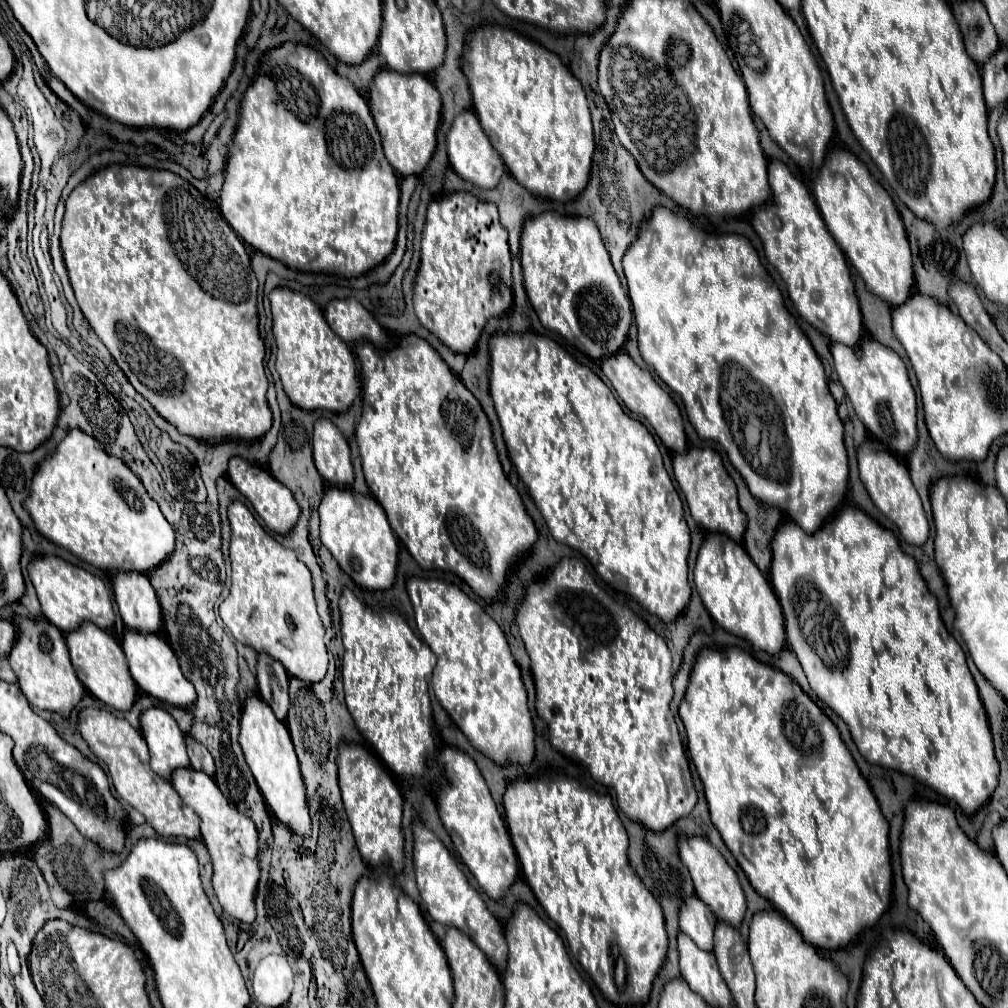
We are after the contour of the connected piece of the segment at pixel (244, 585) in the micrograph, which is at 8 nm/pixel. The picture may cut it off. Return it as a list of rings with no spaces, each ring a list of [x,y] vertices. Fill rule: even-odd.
[[[233,501],[227,509],[227,517],[229,517],[229,525],[231,525],[231,547],[229,547],[229,557],[231,557],[231,593],[225,599],[225,603],[221,603],[219,607],[219,615],[223,619],[223,623],[229,627],[231,635],[245,645],[251,645],[255,651],[265,651],[271,657],[279,659],[283,663],[283,667],[289,671],[289,675],[299,677],[303,681],[321,681],[327,673],[327,647],[325,647],[325,631],[321,625],[321,619],[317,615],[315,609],[315,599],[313,599],[313,583],[311,583],[311,573],[309,569],[295,557],[295,553],[287,547],[283,547],[281,543],[277,543],[273,537],[269,537],[269,533],[257,523],[257,519],[253,517],[253,513],[241,503],[241,501]],[[253,539],[257,543],[261,543],[261,551],[257,551],[257,555],[253,557]],[[259,609],[259,617],[261,617],[261,609],[263,609],[263,617],[265,617],[265,609],[269,609],[271,613],[277,613],[283,617],[287,617],[287,623],[281,625],[281,633],[279,635],[261,635],[259,627],[255,627],[255,613]]]

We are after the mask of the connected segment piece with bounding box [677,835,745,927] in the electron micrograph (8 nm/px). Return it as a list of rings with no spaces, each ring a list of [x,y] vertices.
[[[681,835],[677,841],[677,849],[679,849],[679,857],[683,865],[687,867],[693,879],[697,897],[701,897],[701,901],[711,907],[717,919],[725,923],[729,921],[733,927],[739,927],[745,915],[745,895],[743,895],[743,889],[739,885],[735,871],[727,865],[723,855],[705,837],[699,837],[699,835]]]

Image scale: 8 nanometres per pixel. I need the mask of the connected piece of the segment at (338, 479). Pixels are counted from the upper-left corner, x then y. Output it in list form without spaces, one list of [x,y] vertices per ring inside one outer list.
[[[319,419],[313,431],[313,459],[323,479],[331,485],[351,487],[353,465],[345,437],[329,419]]]

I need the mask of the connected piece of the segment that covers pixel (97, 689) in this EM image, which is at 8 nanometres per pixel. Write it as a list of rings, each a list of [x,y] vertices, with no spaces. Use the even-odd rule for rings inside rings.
[[[83,623],[79,629],[67,633],[67,647],[69,647],[73,669],[79,675],[85,689],[105,705],[117,711],[129,711],[137,695],[137,687],[129,675],[129,669],[125,667],[125,655],[121,655],[119,643],[97,625]]]

